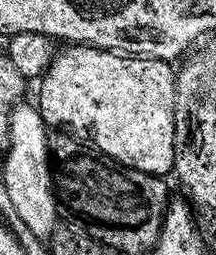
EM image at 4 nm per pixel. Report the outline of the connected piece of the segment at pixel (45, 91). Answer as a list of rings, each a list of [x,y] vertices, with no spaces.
[[[70,44],[66,46],[67,50],[59,49],[54,58],[42,74],[38,86],[38,99],[36,105],[38,111],[42,114],[42,119],[50,128],[70,128],[66,126],[75,126],[78,130],[87,130],[93,145],[99,154],[107,154],[109,158],[114,158],[123,166],[132,166],[135,170],[145,174],[157,174],[166,176],[174,168],[174,83],[176,81],[176,70],[173,65],[159,58],[140,58],[128,54],[119,54],[112,50],[101,50],[95,46],[81,46],[79,44]]]

